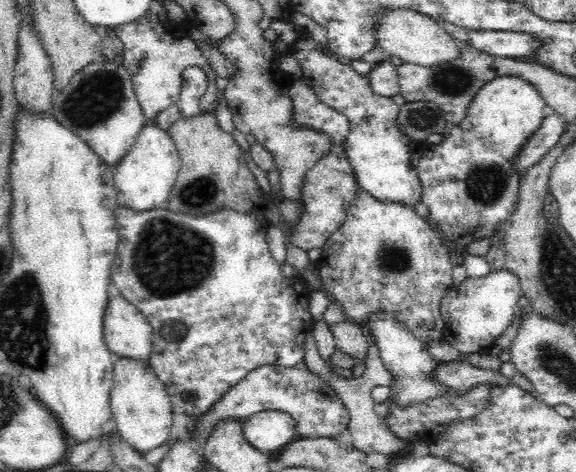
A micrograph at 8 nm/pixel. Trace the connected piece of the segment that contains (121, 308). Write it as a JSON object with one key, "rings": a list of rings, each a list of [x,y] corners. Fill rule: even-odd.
{"rings":[[[115,296],[108,299],[108,305],[104,309],[104,337],[107,348],[115,357],[137,359],[149,363],[152,355],[153,330],[148,318],[140,313],[134,305],[128,303],[124,296]]]}

